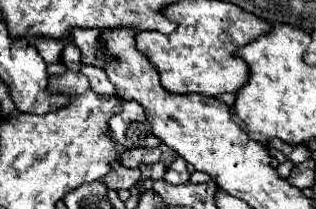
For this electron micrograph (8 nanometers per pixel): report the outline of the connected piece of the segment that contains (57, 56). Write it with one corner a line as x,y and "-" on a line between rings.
37,38
35,46
47,64
61,64
63,62
63,44
61,42
53,42
49,38

